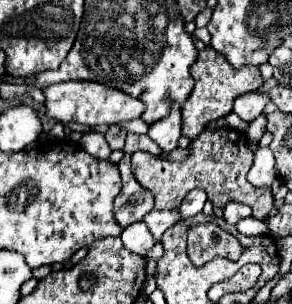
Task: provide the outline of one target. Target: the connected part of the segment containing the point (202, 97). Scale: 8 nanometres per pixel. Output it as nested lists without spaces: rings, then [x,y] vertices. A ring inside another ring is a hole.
[[[206,47],[204,51],[198,53],[198,61],[190,67],[190,73],[192,73],[196,85],[194,85],[194,93],[188,97],[186,105],[182,107],[182,135],[188,139],[198,137],[198,133],[204,129],[206,123],[226,117],[232,111],[232,101],[238,95],[256,91],[264,83],[258,67],[244,65],[242,69],[234,69],[226,61],[226,57],[222,57],[222,53],[218,53],[210,47]]]

